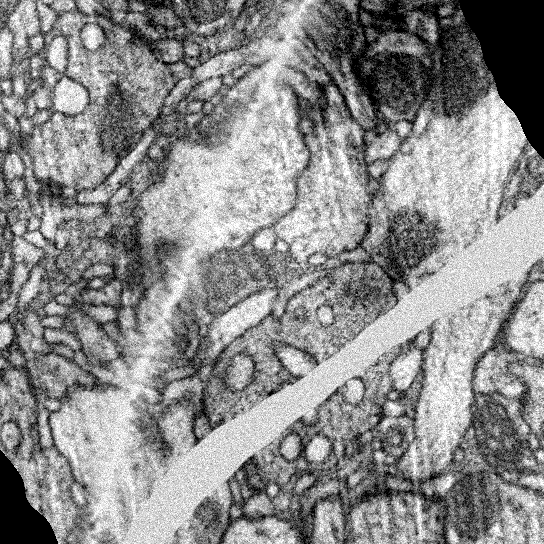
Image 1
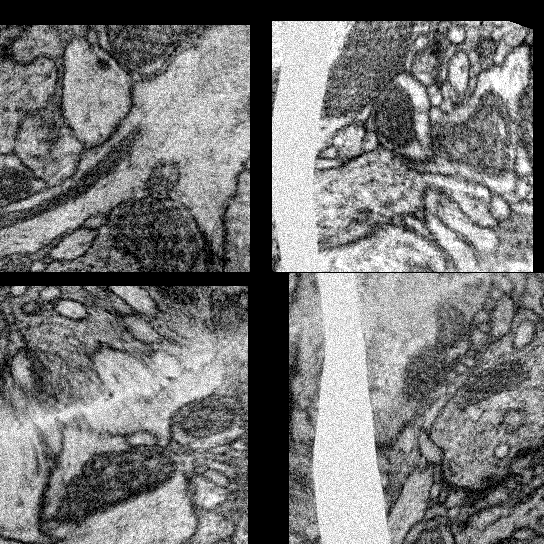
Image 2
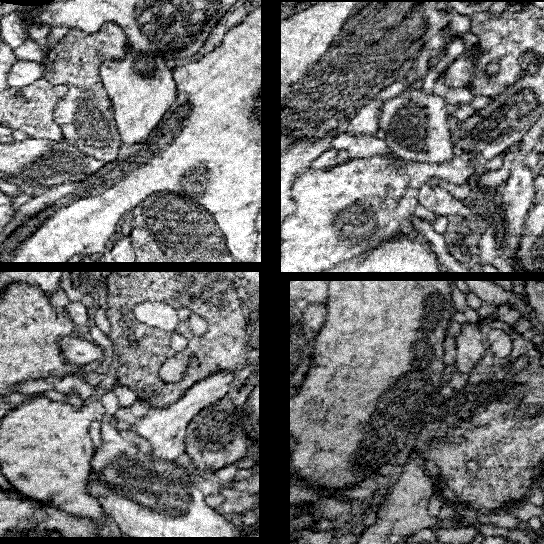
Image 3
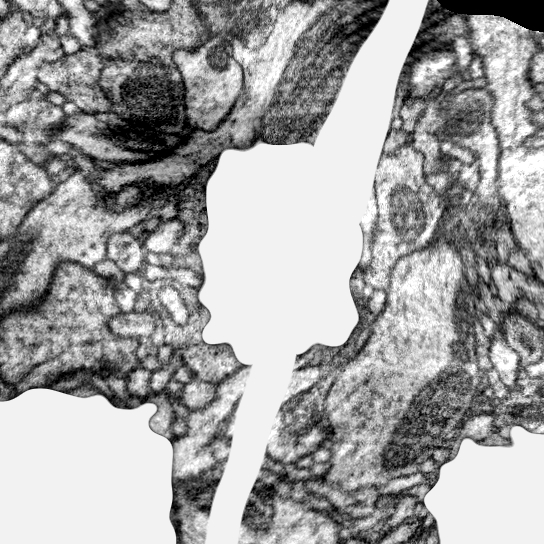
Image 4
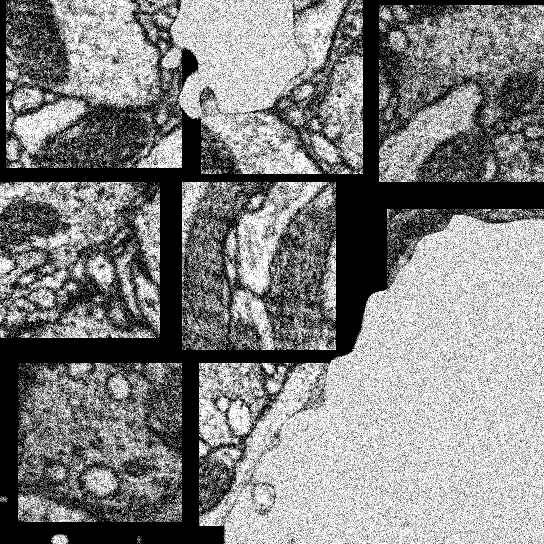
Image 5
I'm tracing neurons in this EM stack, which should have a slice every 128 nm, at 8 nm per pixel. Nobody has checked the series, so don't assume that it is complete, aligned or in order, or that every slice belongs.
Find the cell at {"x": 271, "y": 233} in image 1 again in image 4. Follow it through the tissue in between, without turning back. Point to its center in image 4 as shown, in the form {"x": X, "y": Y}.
{"x": 377, "y": 304}

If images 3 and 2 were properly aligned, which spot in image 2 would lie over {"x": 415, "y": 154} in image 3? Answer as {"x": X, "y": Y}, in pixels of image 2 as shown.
{"x": 416, "y": 159}

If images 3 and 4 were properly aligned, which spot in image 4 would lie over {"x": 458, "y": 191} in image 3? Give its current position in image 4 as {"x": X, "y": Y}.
{"x": 492, "y": 165}

